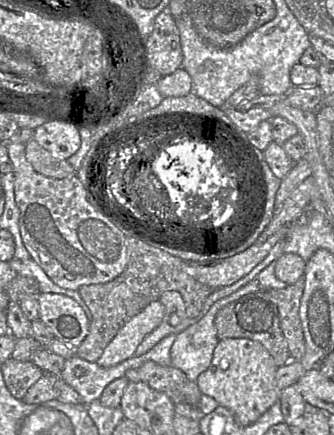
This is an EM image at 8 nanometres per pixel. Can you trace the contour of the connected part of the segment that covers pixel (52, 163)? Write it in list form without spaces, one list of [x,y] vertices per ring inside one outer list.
[[[34,139],[27,142],[25,157],[37,173],[49,178],[64,179],[77,171],[67,160],[55,158]]]

